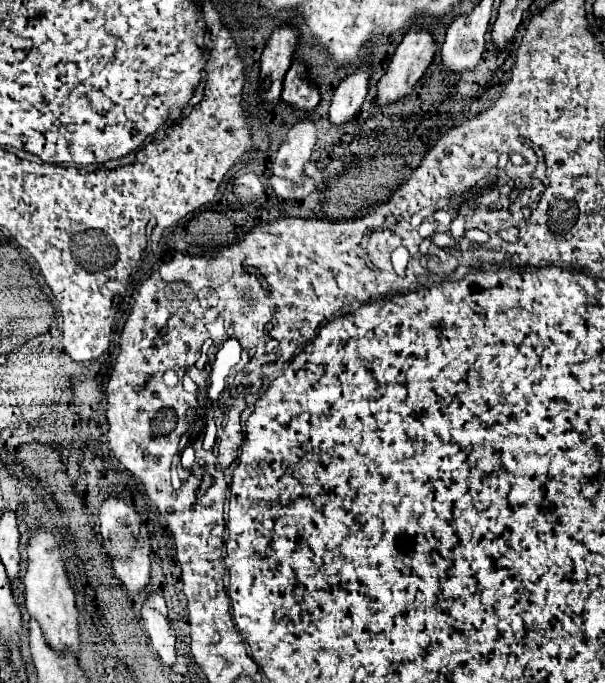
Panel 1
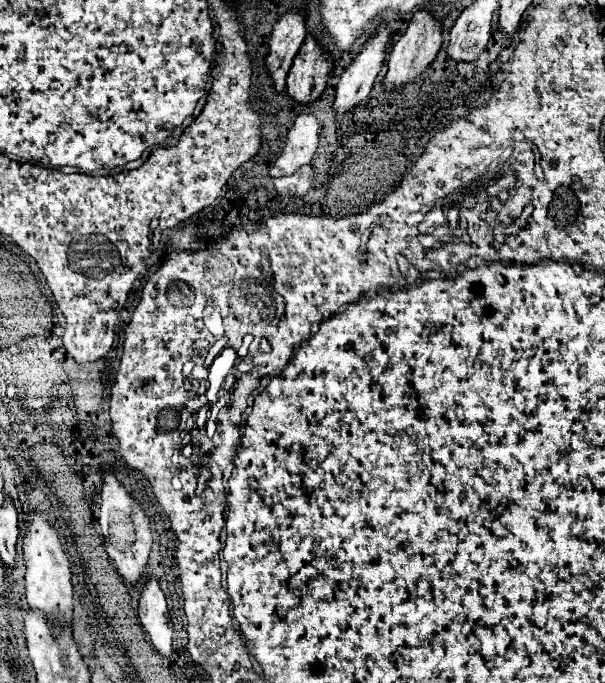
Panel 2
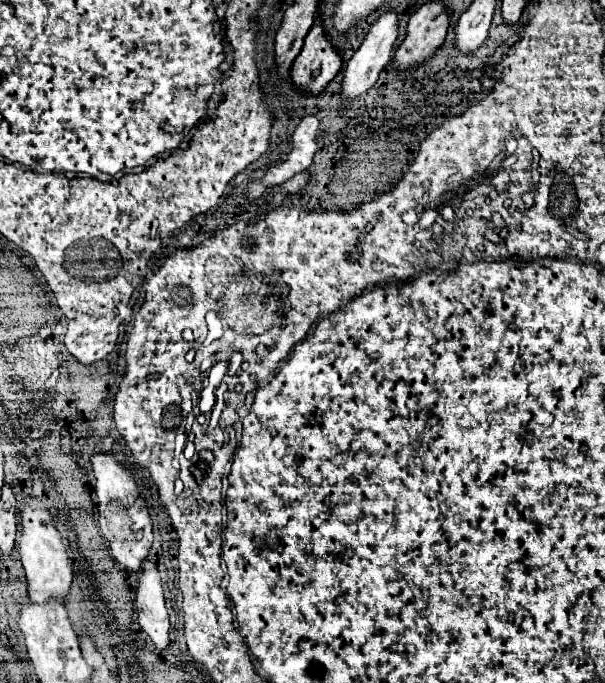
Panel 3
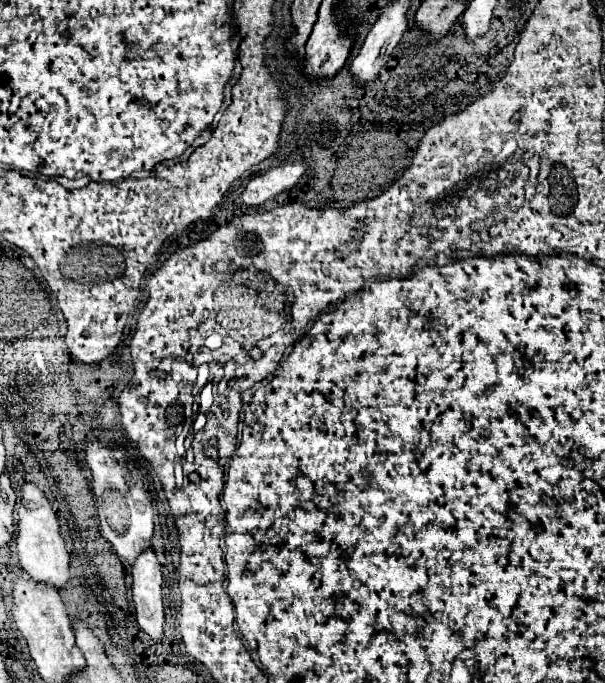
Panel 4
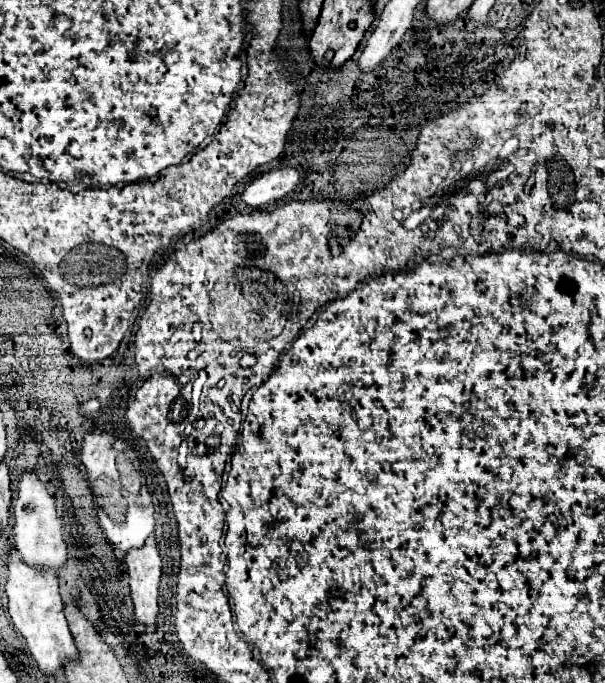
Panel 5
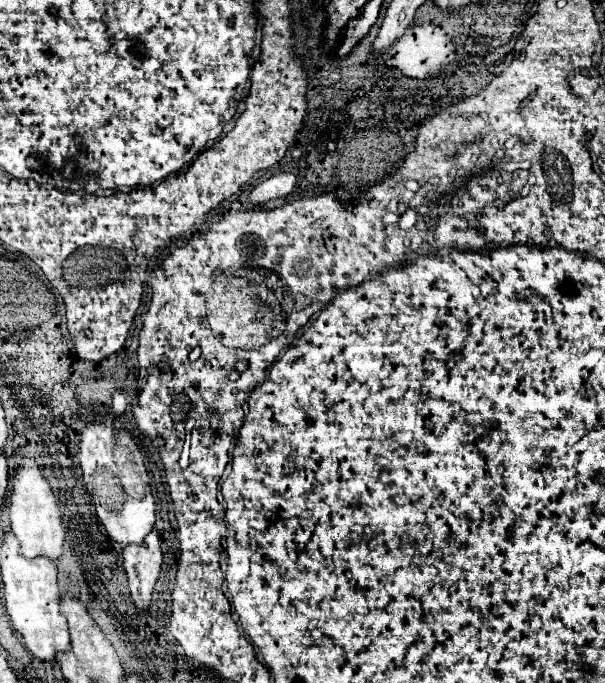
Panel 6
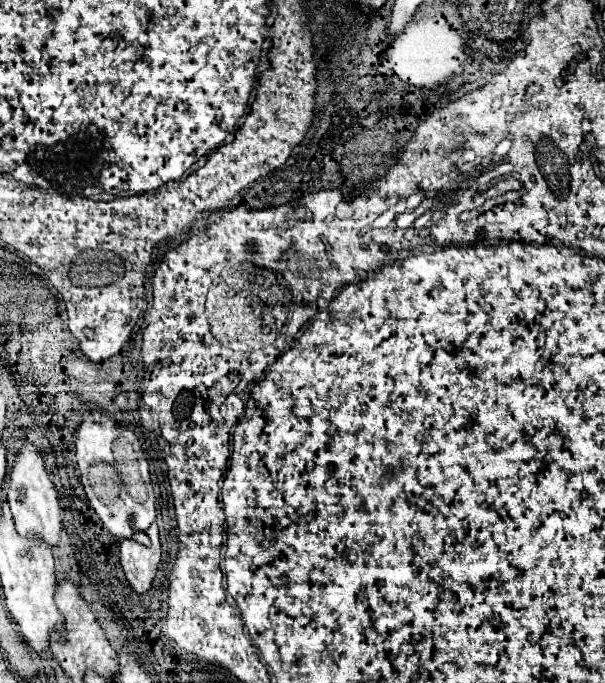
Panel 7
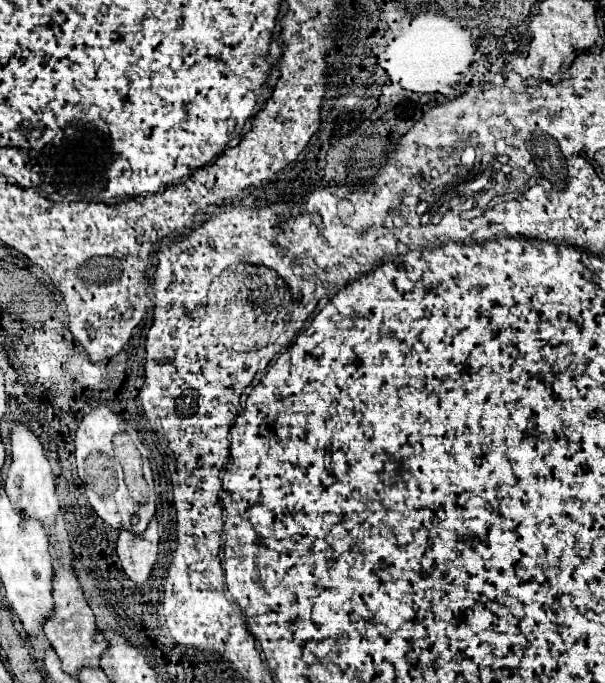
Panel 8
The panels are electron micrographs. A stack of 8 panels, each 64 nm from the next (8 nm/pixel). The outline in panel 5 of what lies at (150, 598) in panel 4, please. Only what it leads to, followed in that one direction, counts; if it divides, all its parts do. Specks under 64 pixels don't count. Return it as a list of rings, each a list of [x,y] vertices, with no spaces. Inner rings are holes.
[[[154,534],[148,536],[142,548],[126,554],[126,568],[130,576],[130,592],[134,600],[136,620],[154,628],[158,614],[158,582],[160,582],[160,554]]]

